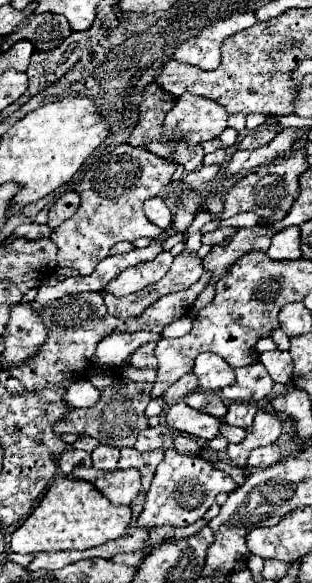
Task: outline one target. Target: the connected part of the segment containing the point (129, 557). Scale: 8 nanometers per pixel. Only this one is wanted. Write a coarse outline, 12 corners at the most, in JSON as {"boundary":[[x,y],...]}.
{"boundary":[[148,550],[122,552],[112,562],[138,566]]}

